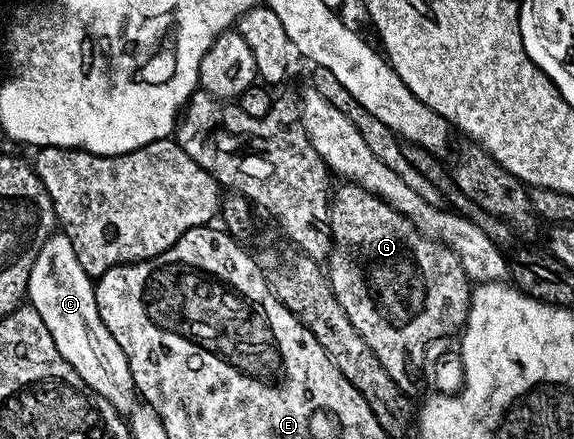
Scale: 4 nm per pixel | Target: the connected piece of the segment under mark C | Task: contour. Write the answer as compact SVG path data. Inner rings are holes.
M54 232L40 248L29 272L28 287L28 304L39 311L39 319L43 319L47 331L51 331L51 339L55 339L55 347L59 347L59 355L75 367L83 383L108 399L121 414L128 414L135 405L129 360L123 347L115 341L115 335L103 323L97 306L94 278L88 268L75 259L75 247L71 247L71 239L65 232Z

